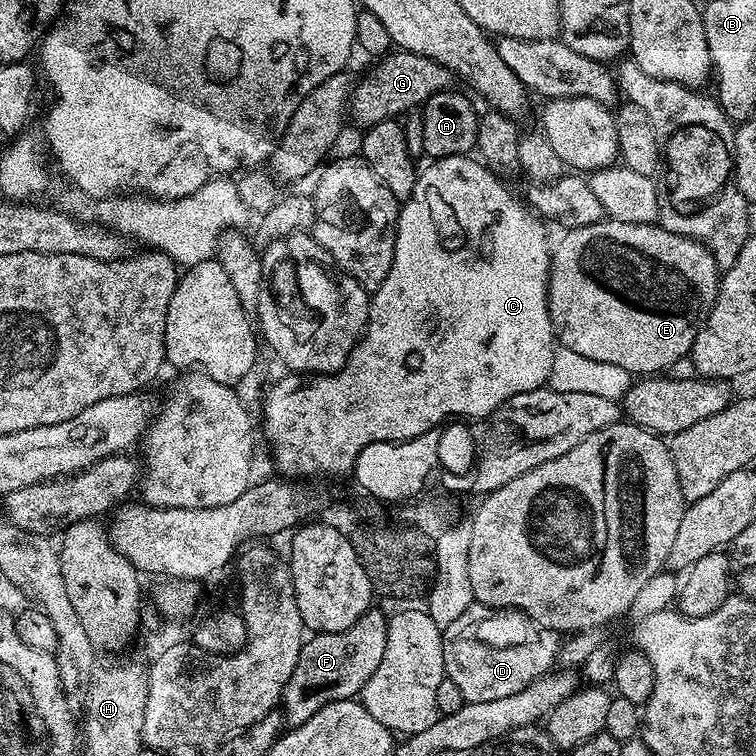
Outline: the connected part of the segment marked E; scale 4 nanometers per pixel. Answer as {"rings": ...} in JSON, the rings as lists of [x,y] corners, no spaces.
{"rings":[[[611,218],[600,220],[594,226],[569,228],[561,236],[564,237],[557,244],[555,241],[551,249],[552,265],[548,268],[548,313],[559,347],[574,350],[574,354],[583,354],[586,358],[594,358],[594,362],[614,362],[614,366],[622,366],[622,370],[640,378],[667,373],[669,368],[674,366],[674,362],[691,353],[694,338],[716,304],[716,296],[720,292],[722,269],[716,264],[714,254],[710,254],[710,250],[706,250],[704,244],[691,240],[689,236],[674,234],[659,223],[635,224],[634,222],[618,222]]]}

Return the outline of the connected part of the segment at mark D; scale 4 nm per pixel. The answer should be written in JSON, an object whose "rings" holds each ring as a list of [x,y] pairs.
{"rings":[[[455,619],[442,632],[442,658],[446,679],[454,682],[465,704],[470,702],[494,702],[497,698],[510,698],[518,690],[526,690],[538,678],[547,676],[557,667],[562,643],[561,633],[544,628],[533,620],[528,623],[530,636],[518,642],[520,648],[490,650],[470,642],[460,642],[460,619]]]}

